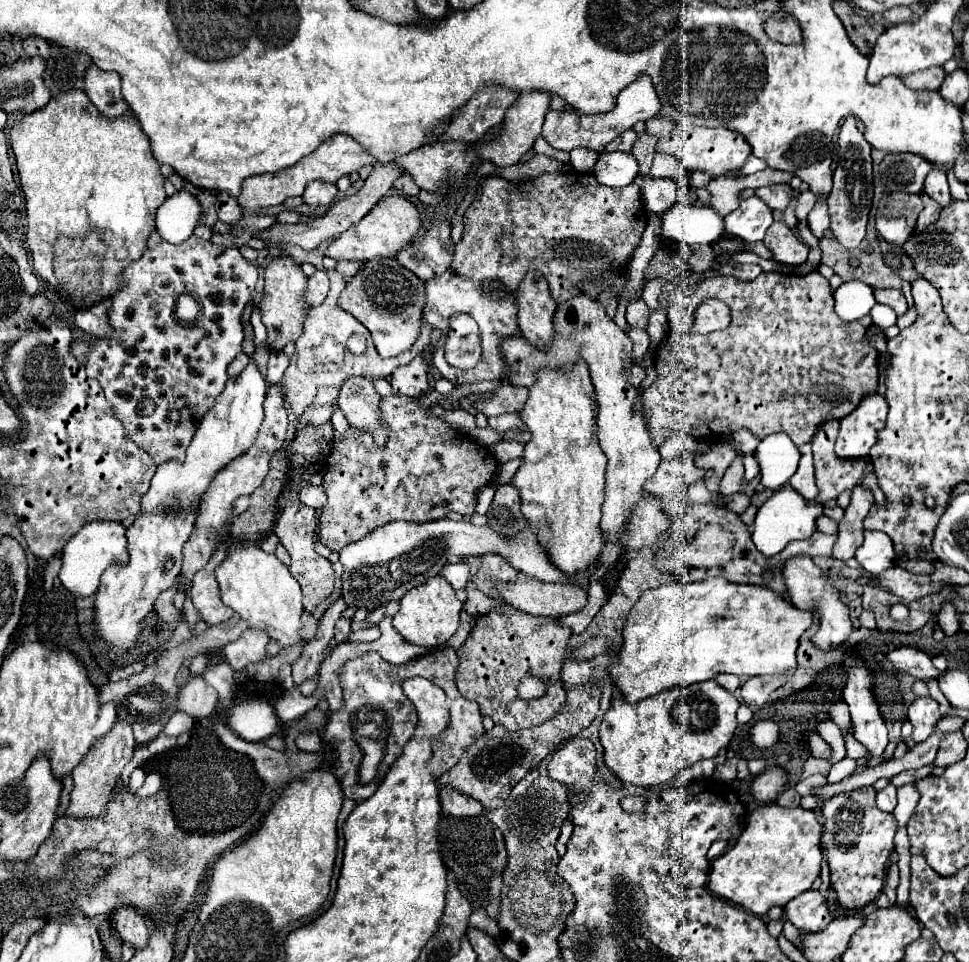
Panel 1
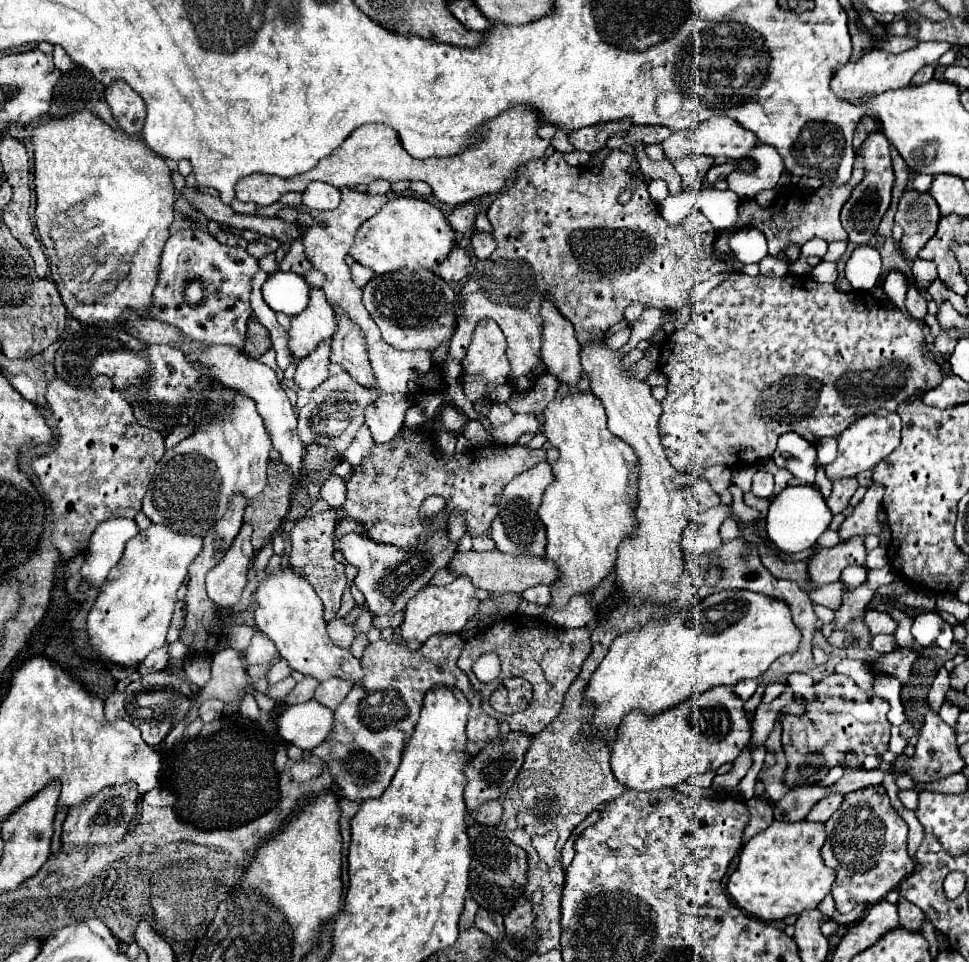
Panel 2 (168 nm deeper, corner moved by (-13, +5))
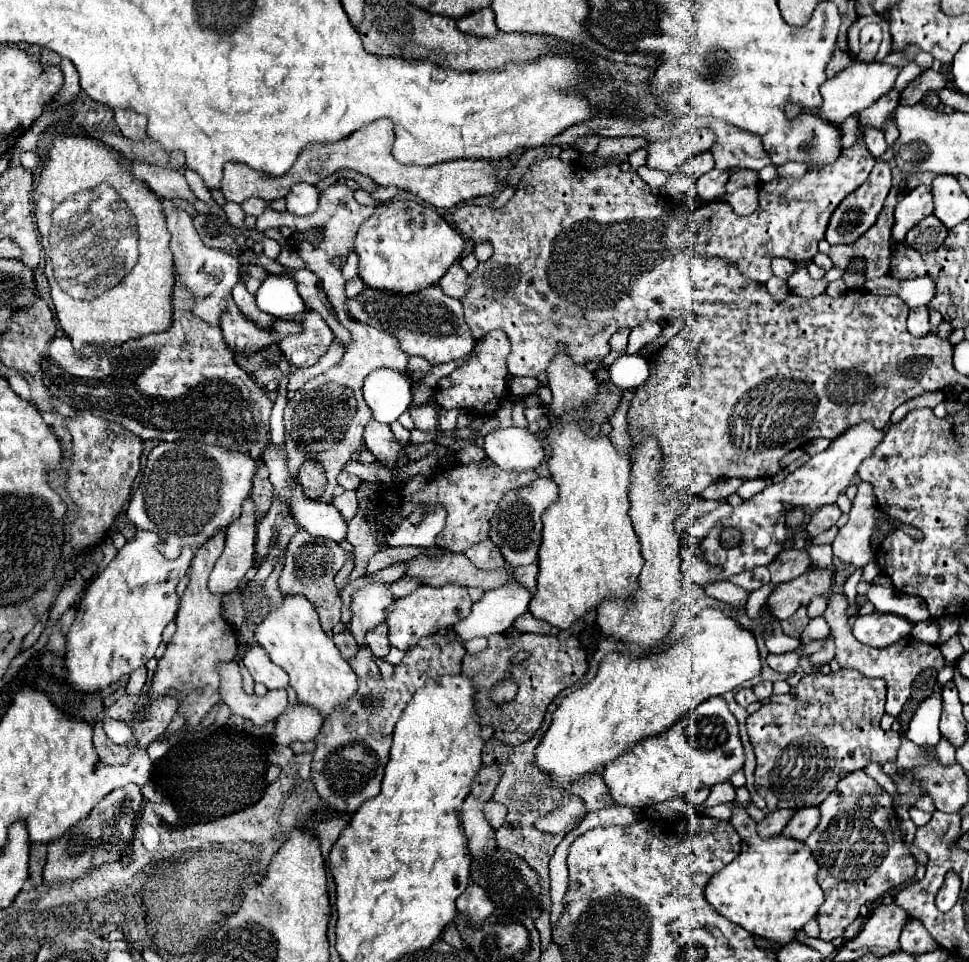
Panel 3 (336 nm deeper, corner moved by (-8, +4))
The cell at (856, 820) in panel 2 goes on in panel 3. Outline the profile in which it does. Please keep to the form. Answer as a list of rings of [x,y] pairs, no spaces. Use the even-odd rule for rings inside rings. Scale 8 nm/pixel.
[[[842,780],[838,782],[838,790],[834,790],[818,806],[818,810],[820,810],[820,824],[804,840],[804,844],[810,848],[812,856],[816,858],[820,866],[816,880],[826,894],[826,902],[820,906],[818,916],[816,916],[818,926],[820,926],[818,938],[824,942],[830,942],[842,936],[844,930],[856,920],[862,904],[874,902],[876,898],[908,884],[916,874],[916,860],[900,838],[900,828],[896,822],[896,812],[892,808],[892,798],[888,796],[884,788],[878,786],[876,794],[868,794],[868,788],[862,788],[860,780]]]

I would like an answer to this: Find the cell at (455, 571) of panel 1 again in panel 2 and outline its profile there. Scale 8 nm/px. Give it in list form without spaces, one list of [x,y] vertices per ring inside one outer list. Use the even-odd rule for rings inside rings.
[[[439,569],[437,573],[435,573],[435,577],[431,579],[431,585],[447,585],[447,583],[451,583],[453,579],[455,579],[457,575],[451,571],[451,569]]]

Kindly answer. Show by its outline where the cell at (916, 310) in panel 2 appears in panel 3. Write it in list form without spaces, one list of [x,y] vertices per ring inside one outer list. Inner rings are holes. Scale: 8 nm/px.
[[[918,306],[918,308],[910,310],[908,332],[916,338],[930,334],[930,318],[928,318],[928,308],[926,306]]]

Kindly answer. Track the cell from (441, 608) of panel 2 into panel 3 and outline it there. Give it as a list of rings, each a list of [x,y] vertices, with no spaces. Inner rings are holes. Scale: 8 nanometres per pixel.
[[[448,584],[448,586],[440,586],[440,588],[420,586],[420,590],[414,590],[412,594],[404,596],[400,600],[394,600],[388,606],[386,620],[384,620],[388,626],[388,642],[390,642],[390,646],[406,652],[408,646],[418,642],[420,638],[436,634],[442,628],[450,628],[460,618],[466,618],[470,608],[472,608],[472,600],[470,600],[466,588],[462,588],[462,586],[456,586],[456,584]]]

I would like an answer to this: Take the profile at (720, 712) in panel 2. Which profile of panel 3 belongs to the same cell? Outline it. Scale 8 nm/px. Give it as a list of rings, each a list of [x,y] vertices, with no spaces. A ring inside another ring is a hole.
[[[708,698],[696,710],[684,714],[668,732],[646,738],[626,754],[610,762],[602,778],[618,806],[646,808],[670,798],[686,796],[698,788],[712,788],[730,780],[744,766],[744,750],[738,736],[738,722],[724,698]]]

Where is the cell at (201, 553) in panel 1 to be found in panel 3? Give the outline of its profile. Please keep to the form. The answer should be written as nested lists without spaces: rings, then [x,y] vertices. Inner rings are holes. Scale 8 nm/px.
[[[222,530],[220,534],[216,534],[216,538],[210,538],[204,546],[196,548],[190,566],[190,582],[180,600],[180,610],[176,616],[178,630],[172,636],[164,656],[158,660],[152,688],[148,692],[150,698],[174,696],[180,702],[178,712],[186,718],[188,728],[196,728],[202,718],[212,710],[212,706],[220,702],[218,664],[234,660],[238,650],[236,632],[222,616],[222,594],[212,594],[208,590],[208,576],[222,554],[224,536],[226,534]]]

